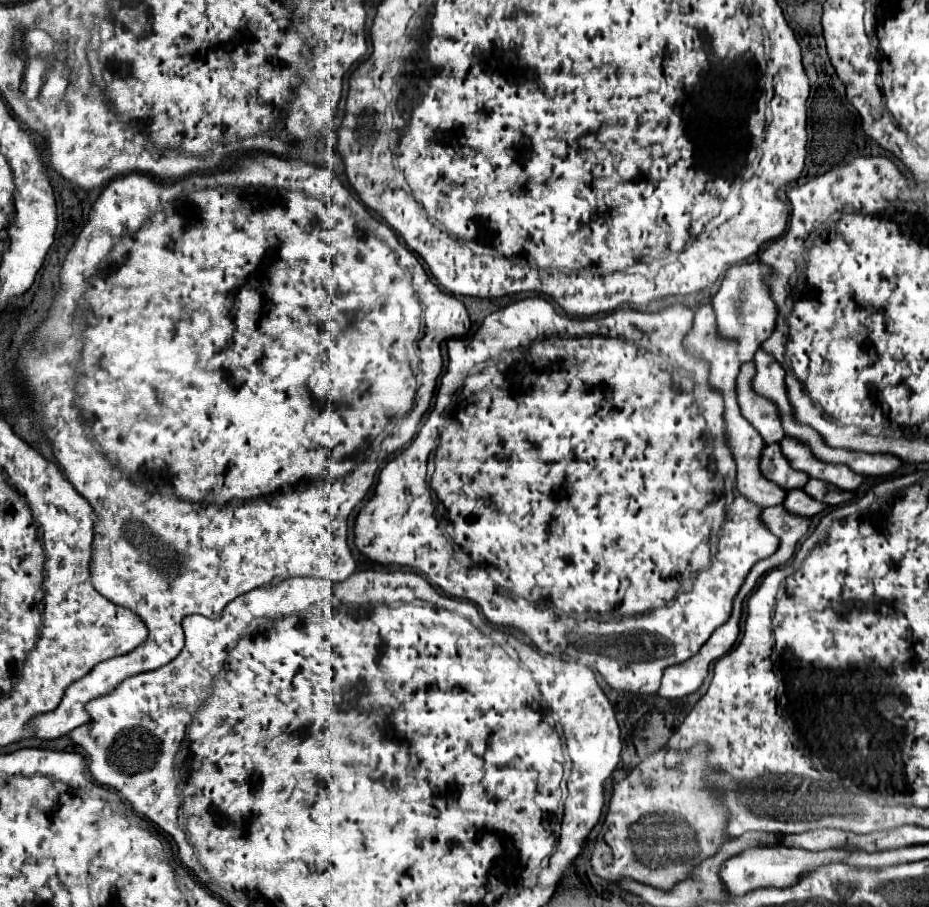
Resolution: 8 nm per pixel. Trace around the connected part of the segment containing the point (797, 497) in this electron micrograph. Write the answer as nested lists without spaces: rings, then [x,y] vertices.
[[[791,490],[785,500],[783,500],[783,508],[793,514],[793,516],[805,516],[805,518],[811,518],[819,512],[823,512],[827,506],[809,498],[803,490]]]

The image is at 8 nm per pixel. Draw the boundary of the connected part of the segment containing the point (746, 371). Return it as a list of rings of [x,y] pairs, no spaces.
[[[753,362],[741,366],[737,376],[737,400],[741,406],[741,414],[761,434],[765,444],[781,442],[785,434],[781,430],[777,410],[773,410],[771,402],[765,402],[765,398],[757,398],[757,394],[749,390],[749,378],[753,378]]]

